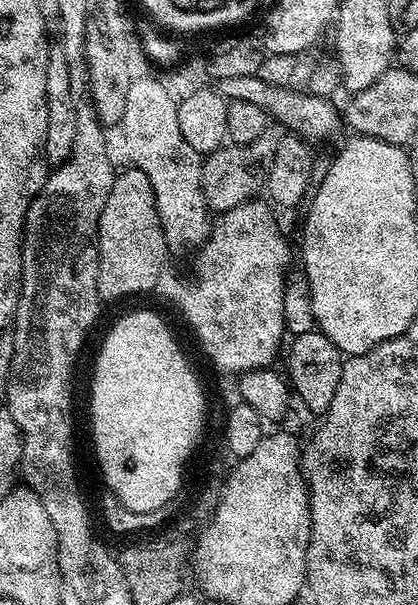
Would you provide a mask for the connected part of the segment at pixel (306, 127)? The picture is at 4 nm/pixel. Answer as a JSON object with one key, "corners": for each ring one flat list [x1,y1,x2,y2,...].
{"corners":[[258,75,248,78,224,78,217,81,216,90,226,99,239,100,240,102,252,102,260,106,271,117,274,116,283,129,289,130,293,135,307,141,326,140,330,136,330,131,340,124,340,112,330,105,331,101,324,96,315,96,309,91,297,92,297,87,272,86,268,82,261,80]]}

